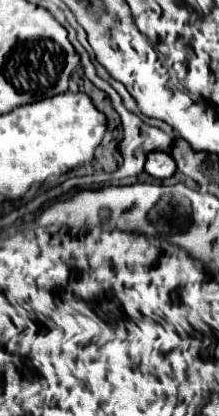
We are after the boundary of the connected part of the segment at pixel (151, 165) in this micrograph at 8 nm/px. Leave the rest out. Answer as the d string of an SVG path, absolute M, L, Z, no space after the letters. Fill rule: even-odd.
M151 152L145 162L145 172L157 180L171 178L175 174L175 160L165 152Z

